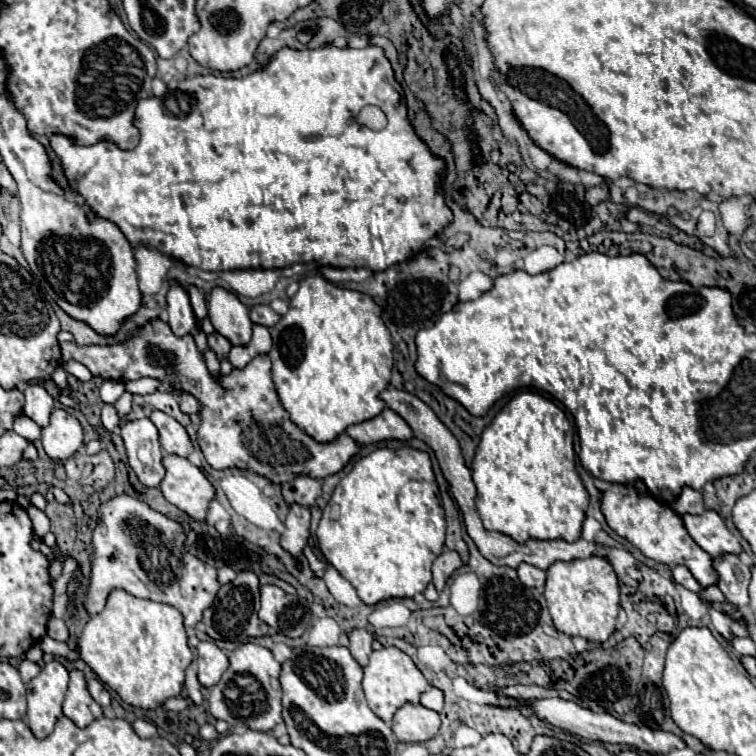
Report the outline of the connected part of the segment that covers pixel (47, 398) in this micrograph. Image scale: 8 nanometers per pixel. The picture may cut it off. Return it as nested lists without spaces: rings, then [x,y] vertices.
[[[28,384],[24,398],[24,414],[30,416],[40,428],[44,428],[50,420],[50,412],[54,410],[54,398],[44,390],[42,384]]]

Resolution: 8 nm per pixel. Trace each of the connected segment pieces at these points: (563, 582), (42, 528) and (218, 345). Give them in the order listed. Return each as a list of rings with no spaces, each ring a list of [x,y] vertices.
[[[600,554],[550,564],[550,568],[546,570],[544,596],[554,626],[568,636],[582,636],[586,640],[606,642],[616,628],[616,616],[620,608],[618,578],[612,564]]]
[[[28,506],[28,516],[30,516],[30,520],[32,520],[32,524],[34,524],[34,532],[36,532],[36,536],[42,540],[48,532],[50,532],[50,520],[48,520],[48,516],[42,512],[42,510],[38,510],[36,506]]]
[[[214,332],[214,334],[208,334],[208,346],[218,354],[218,358],[224,358],[224,356],[228,356],[232,344],[230,344],[230,340],[226,340],[226,336]]]

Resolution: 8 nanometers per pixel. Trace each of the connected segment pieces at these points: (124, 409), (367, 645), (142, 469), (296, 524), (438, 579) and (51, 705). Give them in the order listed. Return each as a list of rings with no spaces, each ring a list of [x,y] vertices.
[[[124,392],[114,406],[116,406],[118,414],[124,418],[124,416],[130,412],[130,408],[132,408],[132,394],[130,394],[130,392]]]
[[[352,630],[348,636],[350,636],[350,646],[348,646],[348,650],[352,652],[352,656],[354,656],[362,666],[366,666],[370,654],[372,654],[374,636],[372,636],[370,632],[366,632],[366,630]]]
[[[148,418],[130,420],[120,426],[120,436],[126,446],[128,464],[140,482],[144,486],[158,486],[164,476],[164,468],[156,426]]]
[[[292,504],[286,516],[286,530],[282,534],[282,548],[292,556],[298,556],[308,542],[310,534],[310,510],[300,504]]]
[[[444,548],[444,552],[434,560],[432,564],[432,584],[436,586],[436,590],[440,592],[448,580],[448,576],[458,570],[462,566],[462,560],[460,556],[454,552],[454,550],[448,550]]]
[[[50,660],[40,668],[40,674],[26,686],[28,712],[26,722],[36,738],[46,738],[56,720],[62,716],[62,702],[68,688],[68,670],[58,662]]]

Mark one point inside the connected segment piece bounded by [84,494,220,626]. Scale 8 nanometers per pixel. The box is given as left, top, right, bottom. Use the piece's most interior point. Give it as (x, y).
(136, 548)

